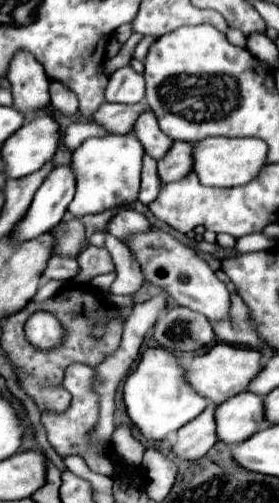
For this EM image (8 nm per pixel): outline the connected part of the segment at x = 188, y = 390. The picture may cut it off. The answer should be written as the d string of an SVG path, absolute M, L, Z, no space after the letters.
M150 347L142 353L136 369L126 377L124 403L132 423L150 441L162 441L208 407L208 399L202 399L202 395L186 383L186 369L180 359L162 347Z

